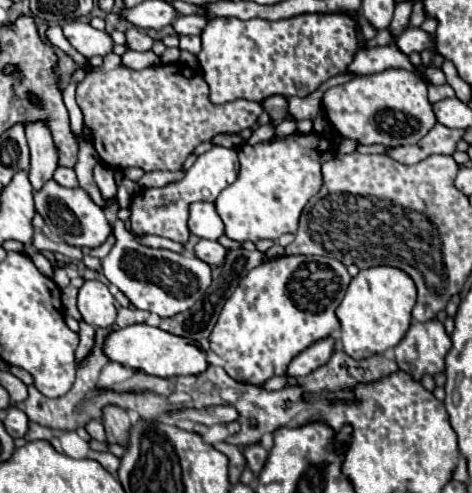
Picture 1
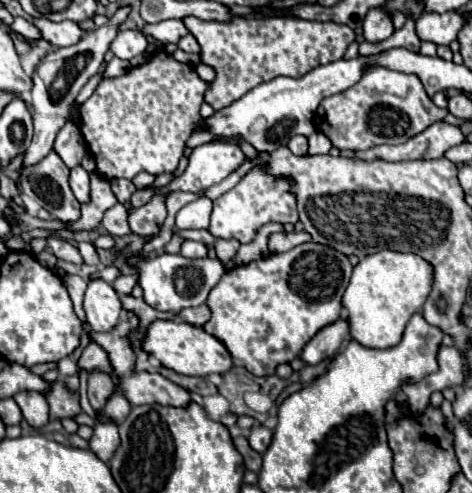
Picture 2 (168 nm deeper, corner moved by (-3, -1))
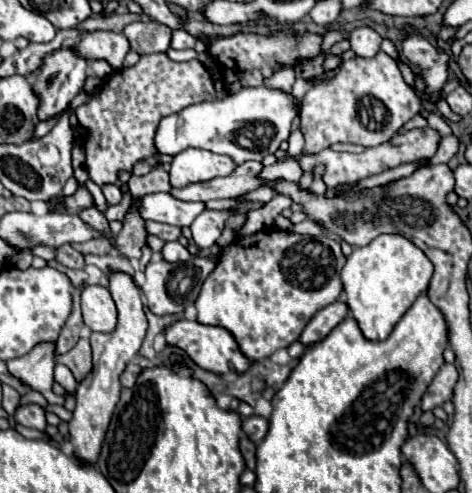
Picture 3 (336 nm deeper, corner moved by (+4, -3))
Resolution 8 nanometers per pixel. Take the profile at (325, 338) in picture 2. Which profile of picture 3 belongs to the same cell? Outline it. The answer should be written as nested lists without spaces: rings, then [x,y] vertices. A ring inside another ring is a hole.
[[[337,300],[337,302],[329,304],[329,306],[325,306],[325,308],[321,308],[321,310],[309,320],[309,324],[305,326],[305,330],[303,330],[303,334],[301,334],[299,340],[301,340],[305,346],[323,340],[341,320],[347,318],[347,314],[349,314],[349,306],[347,306],[345,302],[341,302],[341,300]]]

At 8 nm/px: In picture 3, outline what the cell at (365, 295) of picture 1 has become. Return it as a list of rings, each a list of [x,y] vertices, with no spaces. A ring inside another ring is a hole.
[[[381,234],[367,246],[353,248],[341,270],[341,280],[345,302],[359,322],[365,338],[385,340],[417,296],[427,290],[431,276],[431,260],[411,240],[405,240],[405,236]]]

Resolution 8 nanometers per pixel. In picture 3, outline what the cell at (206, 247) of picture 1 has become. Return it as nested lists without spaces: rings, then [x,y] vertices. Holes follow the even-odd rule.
[[[165,242],[161,254],[165,262],[185,262],[191,258],[191,254],[187,252],[187,248],[181,242]]]

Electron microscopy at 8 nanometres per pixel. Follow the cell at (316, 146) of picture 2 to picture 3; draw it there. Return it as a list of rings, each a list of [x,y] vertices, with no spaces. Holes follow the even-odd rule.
[[[289,158],[285,162],[279,162],[279,164],[273,164],[273,166],[267,166],[259,172],[259,178],[263,178],[263,180],[283,178],[283,180],[289,180],[289,182],[297,182],[301,176],[303,176],[303,170],[301,170],[301,166],[295,158]]]

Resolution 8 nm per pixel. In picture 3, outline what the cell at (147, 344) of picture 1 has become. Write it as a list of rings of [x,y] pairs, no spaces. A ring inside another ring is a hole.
[[[179,320],[173,326],[165,330],[167,342],[173,346],[179,346],[181,350],[187,352],[187,356],[199,364],[203,370],[215,372],[215,374],[229,374],[229,372],[245,372],[253,362],[239,350],[237,342],[233,340],[233,334],[221,326],[205,326],[201,322],[191,322],[191,320]]]

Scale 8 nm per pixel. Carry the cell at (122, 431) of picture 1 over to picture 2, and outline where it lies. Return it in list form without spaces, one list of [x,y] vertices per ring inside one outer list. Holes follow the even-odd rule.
[[[92,372],[90,382],[88,382],[88,398],[98,416],[102,414],[104,406],[108,404],[108,398],[112,398],[112,394],[114,394],[114,384],[112,384],[110,376]]]

